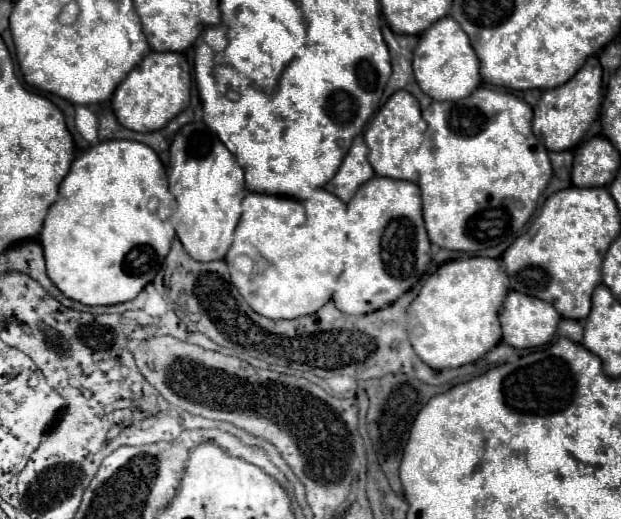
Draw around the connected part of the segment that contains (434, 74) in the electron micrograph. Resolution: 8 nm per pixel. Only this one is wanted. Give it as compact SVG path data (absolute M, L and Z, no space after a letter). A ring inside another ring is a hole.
M445 16L437 20L429 30L421 34L419 46L413 52L413 72L415 78L425 94L433 100L461 100L467 98L481 82L479 76L479 62L473 54L469 44L469 36L461 30L461 26L451 18Z

